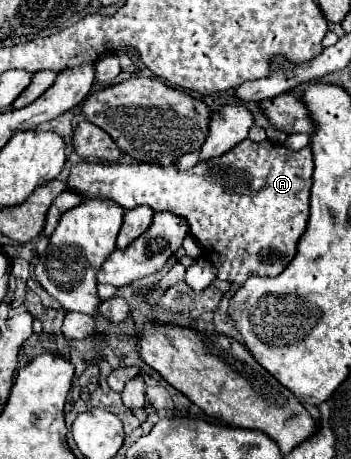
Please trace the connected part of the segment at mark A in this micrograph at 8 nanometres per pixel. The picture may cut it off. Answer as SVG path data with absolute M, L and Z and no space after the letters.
M245 139L237 143L231 151L217 159L199 161L187 171L175 167L155 167L149 163L131 165L103 165L81 161L71 167L67 189L81 197L105 197L119 203L123 209L133 209L137 205L149 205L155 213L169 211L187 219L191 235L203 249L203 255L215 265L217 279L243 285L251 275L277 277L293 259L297 251L297 241L307 229L309 219L309 191L313 175L313 153L311 147L301 151L291 151L285 145L275 145L269 139L255 143Z

